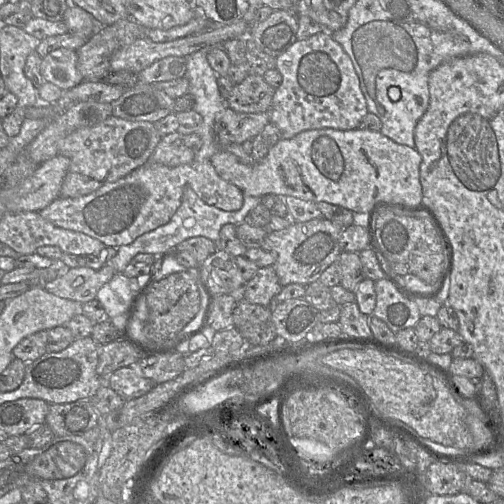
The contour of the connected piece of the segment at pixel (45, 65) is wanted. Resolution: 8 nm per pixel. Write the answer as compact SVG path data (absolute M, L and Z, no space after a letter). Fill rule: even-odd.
M59 47L42 58L40 73L62 91L67 91L83 81L77 69L77 52Z

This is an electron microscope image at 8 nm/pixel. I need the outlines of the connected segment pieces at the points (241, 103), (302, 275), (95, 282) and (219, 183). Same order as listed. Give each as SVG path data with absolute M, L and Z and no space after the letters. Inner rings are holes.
M249 75L240 84L233 86L226 106L239 113L267 112L271 106L275 89L263 76Z
M324 217L303 223L292 222L285 229L269 231L260 248L275 256L273 267L282 287L293 283L307 287L319 280L324 270L339 259L341 254L339 240L342 231L343 228Z
M107 264L99 269L70 268L63 276L44 285L44 289L60 298L81 304L96 299L99 289L114 276L115 270Z
M148 161L128 175L104 184L90 194L74 198L58 197L39 213L60 228L84 233L98 239L106 247L118 248L168 223L181 205L185 186L190 186L206 204L223 211L238 211L244 202L243 192L222 179L210 161L193 161L176 167Z

